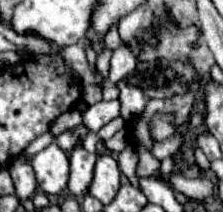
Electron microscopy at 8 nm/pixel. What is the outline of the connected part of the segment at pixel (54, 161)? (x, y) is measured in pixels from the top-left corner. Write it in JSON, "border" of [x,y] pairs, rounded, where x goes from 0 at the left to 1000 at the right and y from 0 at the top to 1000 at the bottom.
{"border":[[[251,675],[161,722],[135,769],[152,788],[170,873],[206,920],[251,920],[296,892],[314,825],[314,750]]]}

